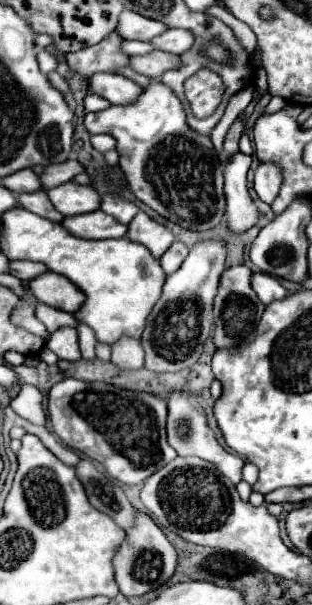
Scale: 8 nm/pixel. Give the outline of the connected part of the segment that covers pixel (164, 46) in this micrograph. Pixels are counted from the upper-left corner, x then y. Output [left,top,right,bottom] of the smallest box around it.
[151,29,193,55]

